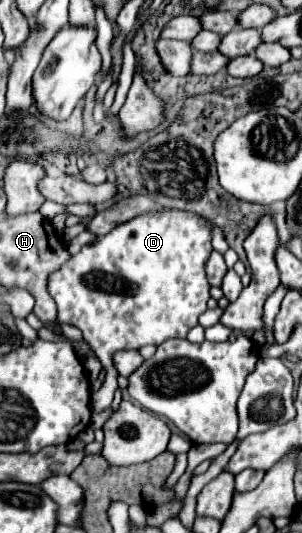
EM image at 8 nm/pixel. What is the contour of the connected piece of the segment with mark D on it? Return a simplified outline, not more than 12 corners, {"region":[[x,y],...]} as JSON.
{"region":[[162,208],[98,236],[48,290],[106,370],[186,338],[212,228]]}

